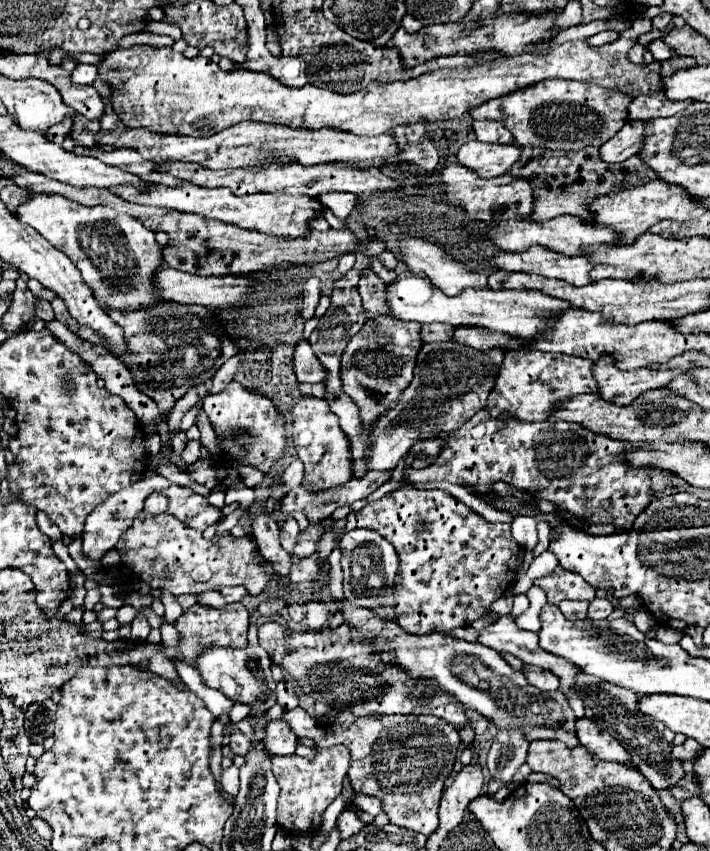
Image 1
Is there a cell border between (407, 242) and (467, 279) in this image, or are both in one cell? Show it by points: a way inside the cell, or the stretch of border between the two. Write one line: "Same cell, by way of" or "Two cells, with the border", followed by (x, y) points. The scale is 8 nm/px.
Same cell, by way of (436, 264)

